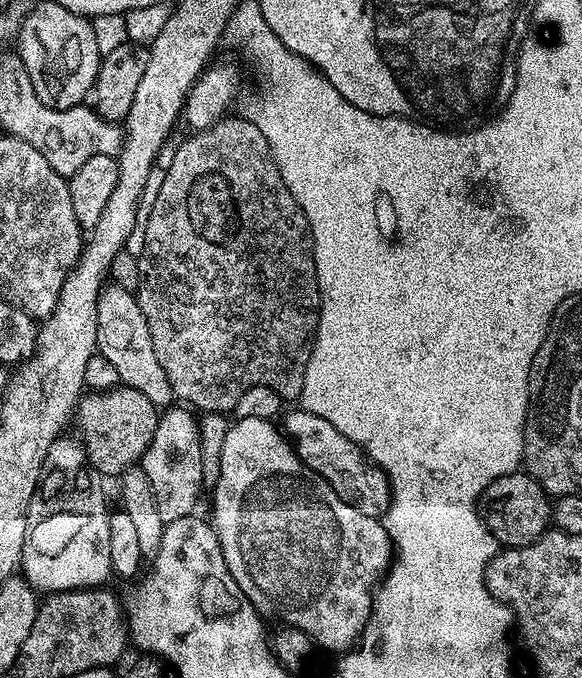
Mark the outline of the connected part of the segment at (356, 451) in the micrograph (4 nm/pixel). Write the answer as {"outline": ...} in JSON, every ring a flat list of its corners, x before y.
{"outline":[[303,410,295,411,287,416,282,426,285,435,292,442,292,447,300,455,301,462,311,472,321,476,336,491,338,498,342,498,362,514,383,517,392,500,392,490,386,473,369,462,364,451,354,442,350,442,350,438,346,438,342,430,330,426,326,418,318,418,318,414,310,414]]}

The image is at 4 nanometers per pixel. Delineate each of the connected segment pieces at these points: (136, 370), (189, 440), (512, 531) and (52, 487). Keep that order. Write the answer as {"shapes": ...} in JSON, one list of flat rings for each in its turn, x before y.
{"shapes":[[[109,283,101,291,96,307,98,330,96,331,97,351,108,360,118,372,121,383,146,395,158,408,167,407,173,401,172,387,165,370,159,365,154,353,153,339,150,338,146,314,142,314,140,301,125,288]],[[169,407,160,416,158,426,154,430,154,438,144,452,142,461,144,473,146,478,150,478,150,486,154,490,160,513,166,522,193,515,195,508,192,507,204,488,200,425,197,417,192,417,193,413,187,407,174,407]],[[517,470,508,476,498,478,486,486,478,505,480,519,494,534,497,545,504,548,530,546,539,536,549,531,554,516,554,504,544,487,528,475,527,471]],[[61,438,54,441,44,459,44,471,40,478,40,484,36,487,36,493,28,507,28,538,24,545,24,553,20,559,20,568,24,579,41,593,69,592,75,588,99,588,109,583,107,581,108,576,113,575,112,563,110,562,110,530,108,529,110,508,104,505,104,492,100,489,100,483,102,483,101,477,88,463,88,456,84,453,83,443,79,439,67,440,67,438]]]}

